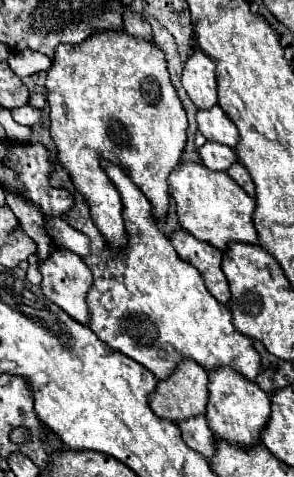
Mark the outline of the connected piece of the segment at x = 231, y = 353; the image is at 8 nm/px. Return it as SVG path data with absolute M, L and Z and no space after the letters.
M56 155L50 159L56 165L52 175L54 187L66 187L74 193L76 205L64 219L78 231L90 235L92 253L84 259L92 269L94 285L86 297L90 313L90 329L112 349L122 351L130 359L144 365L166 381L182 359L192 359L206 371L230 367L244 379L254 381L262 373L262 361L252 345L252 339L240 335L232 325L232 313L226 305L218 303L204 285L202 275L186 261L178 257L168 237L158 229L152 217L152 205L132 179L114 163L102 163L112 183L118 187L124 203L124 223L128 233L128 245L118 257L110 253L104 237L90 219L88 205L70 183L68 173L56 163Z

